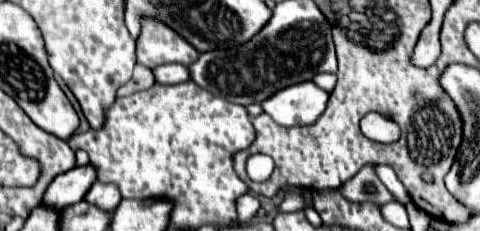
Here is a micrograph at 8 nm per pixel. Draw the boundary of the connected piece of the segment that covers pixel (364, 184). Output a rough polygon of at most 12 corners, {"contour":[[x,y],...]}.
{"contour":[[364,166],[340,188],[350,202],[392,202],[394,196]]}

